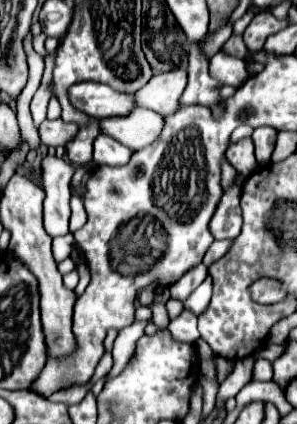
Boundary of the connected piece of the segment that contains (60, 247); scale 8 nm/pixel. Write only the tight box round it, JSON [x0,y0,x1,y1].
[52,233,74,263]

